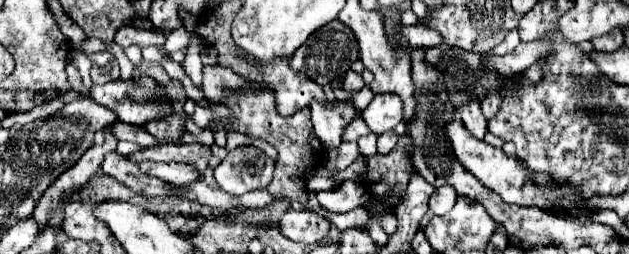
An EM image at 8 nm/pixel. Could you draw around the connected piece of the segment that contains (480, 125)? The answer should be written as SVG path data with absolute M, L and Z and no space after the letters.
M469 101L467 105L461 107L459 111L459 119L465 123L467 131L473 135L473 137L483 137L485 131L487 131L487 119L483 117L481 113L481 107L479 107L479 101Z

